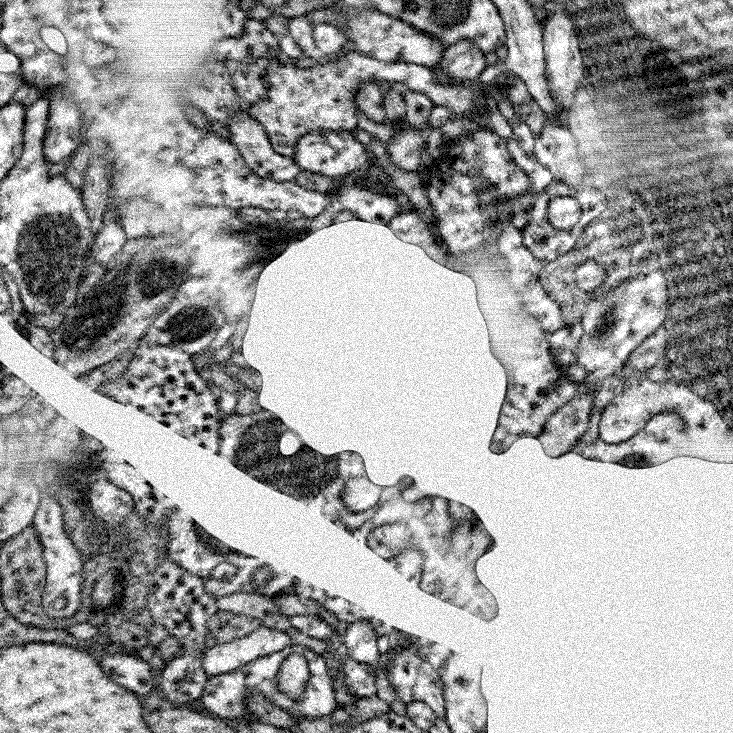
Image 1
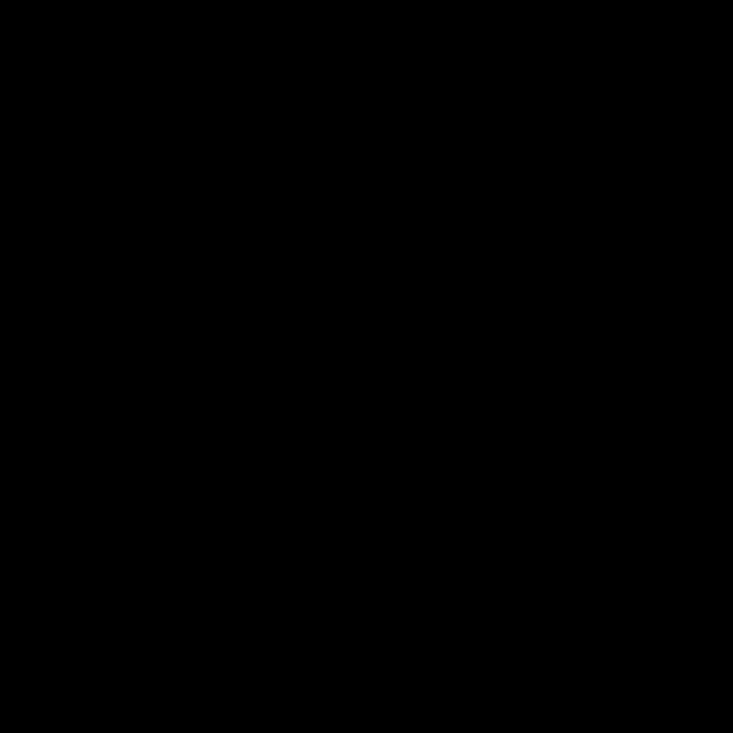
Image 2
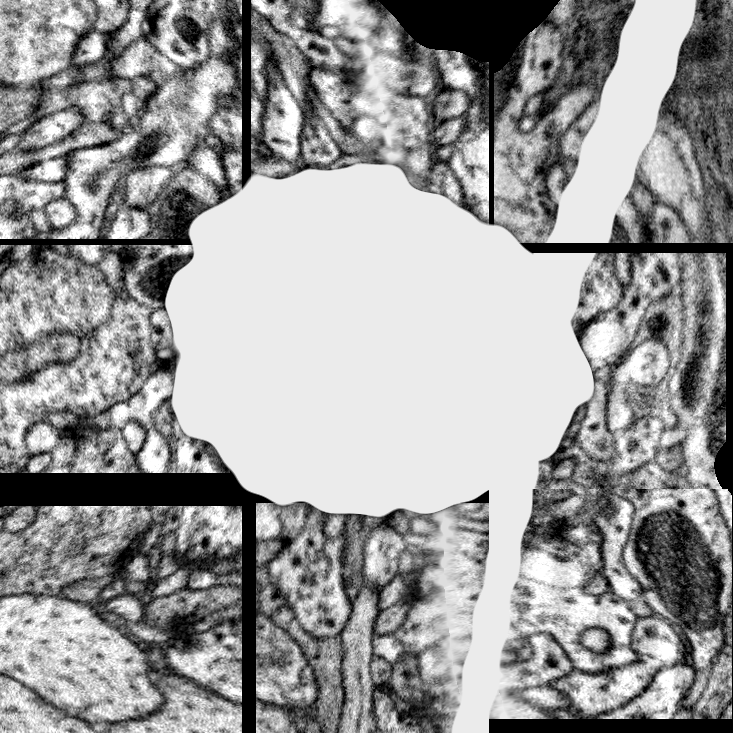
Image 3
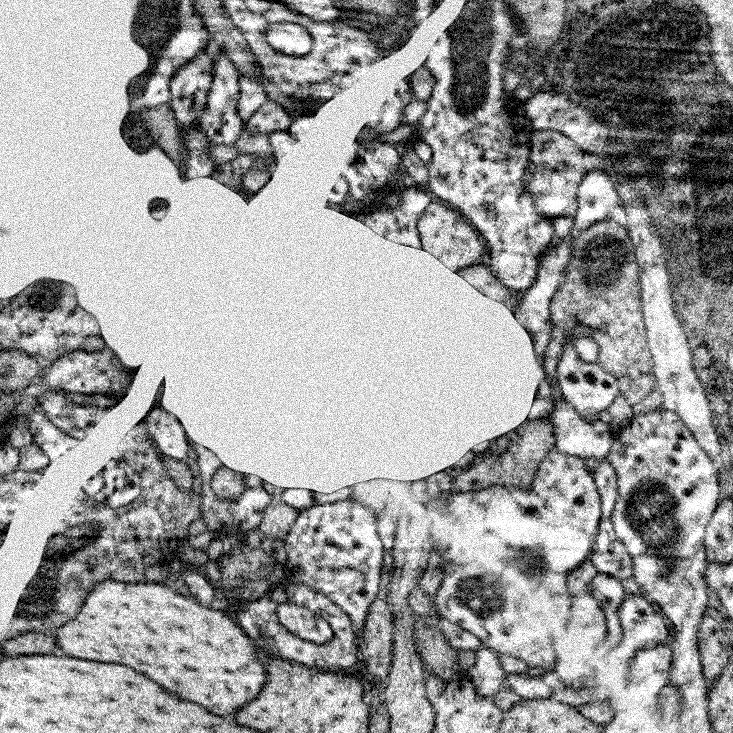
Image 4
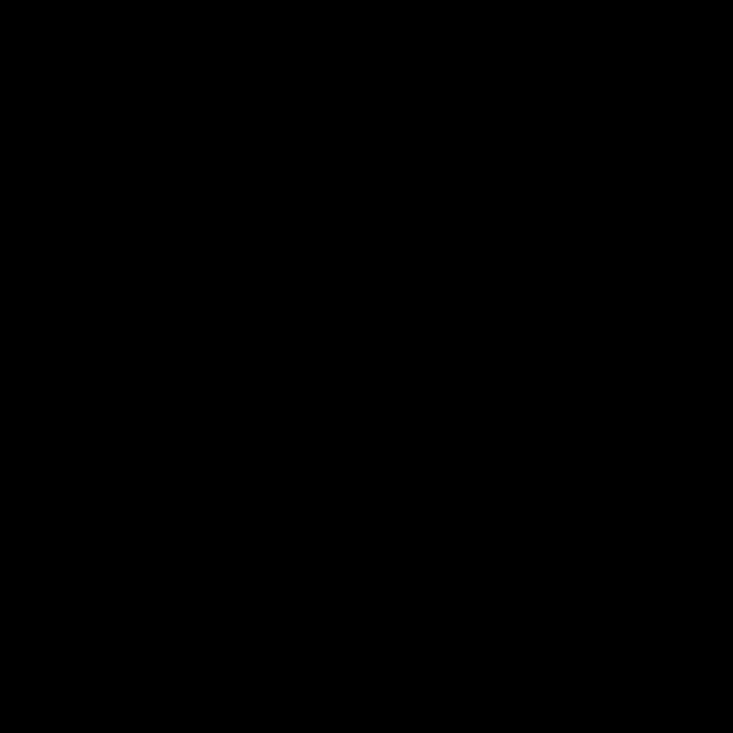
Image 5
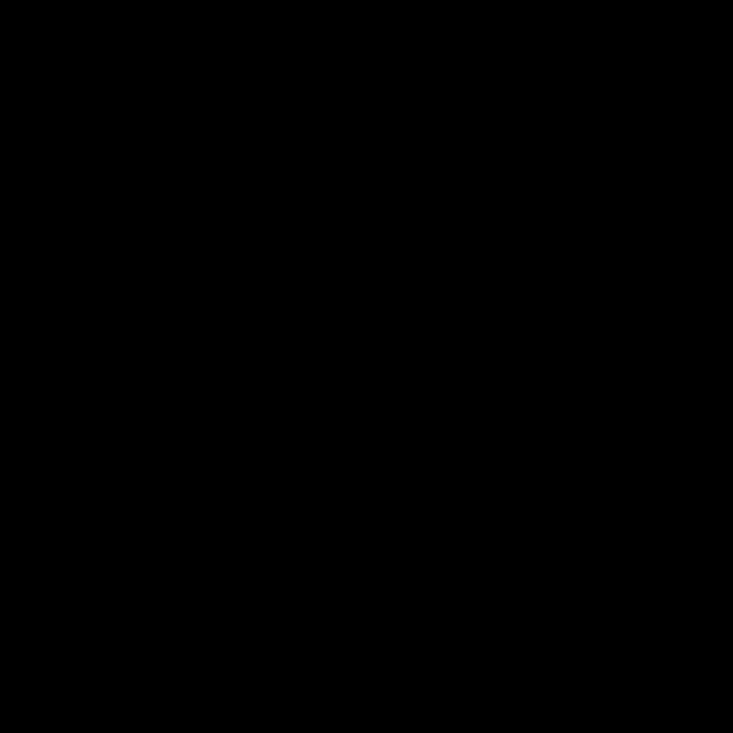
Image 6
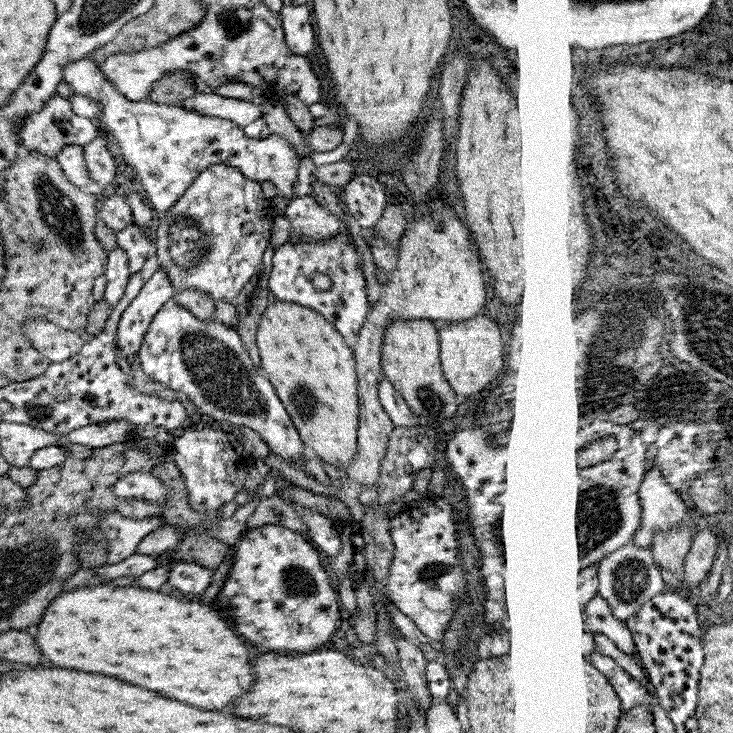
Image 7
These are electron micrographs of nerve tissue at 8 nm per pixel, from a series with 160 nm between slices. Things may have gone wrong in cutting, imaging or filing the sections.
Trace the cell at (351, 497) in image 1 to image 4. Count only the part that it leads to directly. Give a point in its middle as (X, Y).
(338, 551)

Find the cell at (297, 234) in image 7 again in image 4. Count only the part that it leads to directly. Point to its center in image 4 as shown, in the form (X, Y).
(367, 166)

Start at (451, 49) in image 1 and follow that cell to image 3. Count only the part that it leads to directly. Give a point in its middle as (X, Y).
(447, 106)

